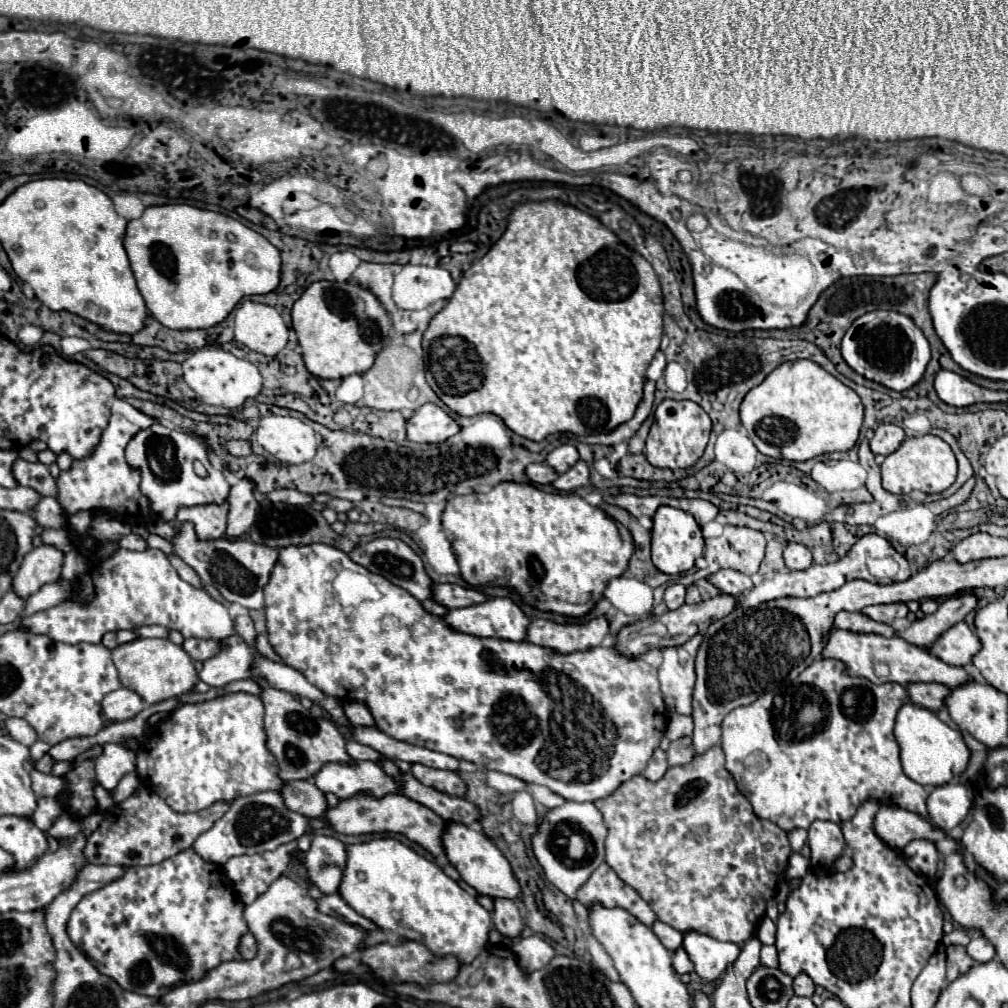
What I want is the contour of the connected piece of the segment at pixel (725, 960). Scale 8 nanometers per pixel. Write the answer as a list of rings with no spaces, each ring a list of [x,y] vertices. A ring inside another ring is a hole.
[[[685,933],[683,949],[689,953],[695,973],[709,983],[715,983],[727,971],[727,965],[733,965],[739,957],[739,945],[727,941],[715,941],[703,933]]]

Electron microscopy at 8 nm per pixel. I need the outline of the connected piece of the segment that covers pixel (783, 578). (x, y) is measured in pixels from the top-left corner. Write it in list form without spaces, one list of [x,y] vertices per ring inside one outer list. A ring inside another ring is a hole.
[[[869,533],[869,535],[861,537],[861,539],[851,547],[851,551],[849,551],[843,559],[839,559],[839,561],[835,561],[835,563],[827,563],[827,565],[811,565],[811,567],[805,569],[805,571],[775,573],[771,579],[765,579],[761,585],[757,585],[757,587],[749,589],[747,593],[743,593],[743,595],[737,599],[737,603],[739,603],[739,607],[755,607],[755,605],[759,605],[759,603],[773,601],[773,599],[779,599],[779,597],[815,597],[815,595],[823,593],[823,591],[839,589],[843,583],[853,581],[853,579],[865,579],[865,581],[871,581],[871,583],[893,583],[893,581],[907,581],[907,577],[911,577],[907,559],[905,559],[901,553],[897,553],[893,547],[889,547],[889,543],[887,543],[883,537],[879,537],[879,535],[875,535],[875,533]],[[883,551],[887,551],[887,553],[891,551],[891,553],[897,555],[895,559],[897,559],[899,571],[897,571],[897,577],[895,577],[895,579],[889,579],[889,577],[887,577],[887,579],[879,579],[879,577],[871,575],[871,571],[867,569],[867,555],[871,555],[871,553],[883,553]]]

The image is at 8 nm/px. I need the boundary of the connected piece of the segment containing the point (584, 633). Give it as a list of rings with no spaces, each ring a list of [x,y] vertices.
[[[599,617],[587,625],[557,625],[545,619],[533,619],[527,627],[527,643],[553,649],[557,653],[575,653],[599,647],[609,633],[609,623]]]

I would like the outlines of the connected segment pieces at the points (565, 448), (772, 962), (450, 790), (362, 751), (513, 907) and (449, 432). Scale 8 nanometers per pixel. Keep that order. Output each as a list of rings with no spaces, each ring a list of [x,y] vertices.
[[[561,445],[557,449],[553,449],[547,455],[547,465],[551,465],[555,469],[557,475],[563,475],[567,469],[571,469],[575,463],[579,461],[579,453],[573,445]]]
[[[771,945],[771,947],[763,947],[761,949],[761,965],[765,967],[771,967],[771,969],[777,969],[779,967],[779,961],[777,961],[777,949]]]
[[[415,763],[411,767],[411,773],[415,775],[415,779],[419,783],[423,783],[427,787],[433,787],[441,793],[447,793],[451,797],[465,797],[465,793],[467,793],[465,781],[453,771],[439,771],[439,769],[431,769],[431,767]]]
[[[347,741],[347,753],[349,753],[353,759],[369,759],[369,761],[383,761],[383,759],[385,759],[379,751],[371,749],[371,747],[367,747],[367,745],[361,745],[361,743],[357,743],[357,741]]]
[[[495,899],[493,909],[493,927],[501,937],[519,939],[523,933],[523,921],[519,915],[519,907],[515,901],[509,899]]]
[[[425,403],[407,421],[407,439],[413,443],[443,443],[459,433],[459,425],[437,405]]]

